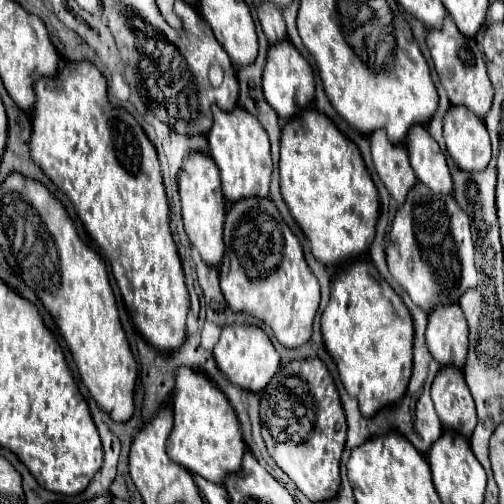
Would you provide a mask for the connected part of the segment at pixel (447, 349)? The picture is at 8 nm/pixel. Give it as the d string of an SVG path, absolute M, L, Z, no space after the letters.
M457 303L439 305L427 317L427 345L441 365L461 369L467 357L467 321Z

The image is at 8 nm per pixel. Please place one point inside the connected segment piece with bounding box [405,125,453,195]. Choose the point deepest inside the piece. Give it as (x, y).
(427, 161)

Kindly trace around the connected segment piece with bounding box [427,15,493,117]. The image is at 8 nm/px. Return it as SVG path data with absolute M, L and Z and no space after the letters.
M447 15L441 29L429 29L427 33L427 47L435 65L435 71L439 75L441 85L447 91L447 97L451 105L463 105L469 111L473 111L477 117L485 117L485 113L491 107L493 99L493 87L487 77L485 67L485 55L479 51L477 41L473 37L465 37L453 19Z

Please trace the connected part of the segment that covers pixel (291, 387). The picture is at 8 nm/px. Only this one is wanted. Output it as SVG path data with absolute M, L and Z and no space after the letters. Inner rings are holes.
M317 357L293 361L277 371L277 375L269 381L267 389L261 395L261 427L267 451L305 497L309 497L311 501L329 501L339 493L339 461L345 447L347 423L333 377Z

